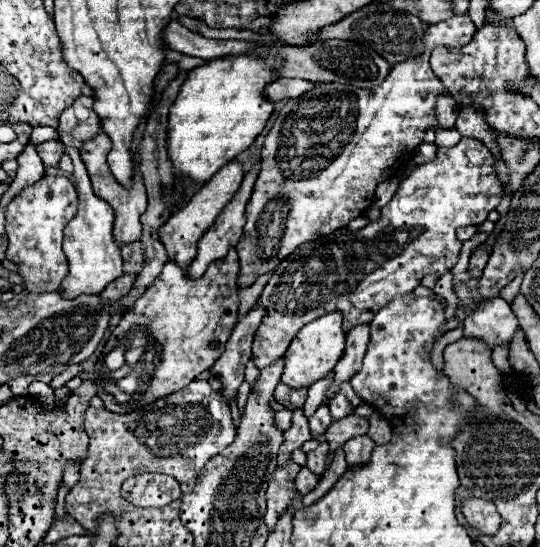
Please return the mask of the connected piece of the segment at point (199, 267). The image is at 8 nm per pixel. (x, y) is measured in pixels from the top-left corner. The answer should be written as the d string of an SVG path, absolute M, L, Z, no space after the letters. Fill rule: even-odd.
M261 160L251 166L251 170L245 174L245 180L243 180L239 192L235 194L235 198L223 208L223 212L217 216L215 224L205 232L203 240L199 242L197 258L189 266L191 276L201 276L213 260L223 258L227 254L227 248L235 246L239 242L239 238L243 236L245 204L251 196L259 170L261 170Z

